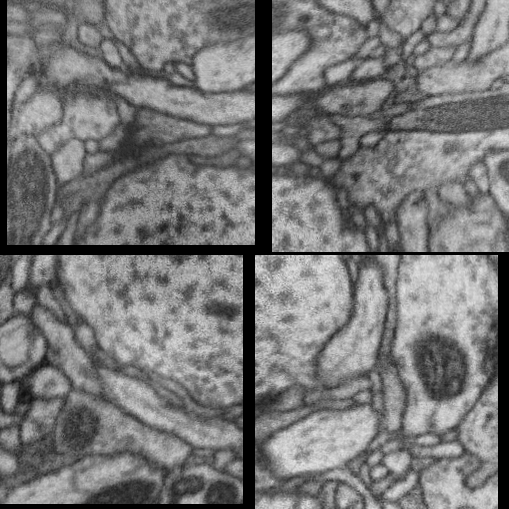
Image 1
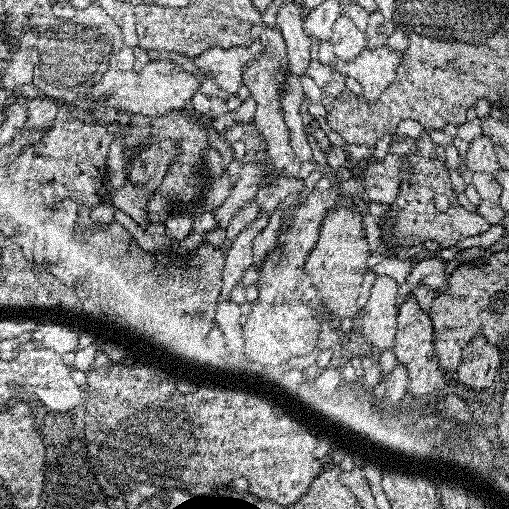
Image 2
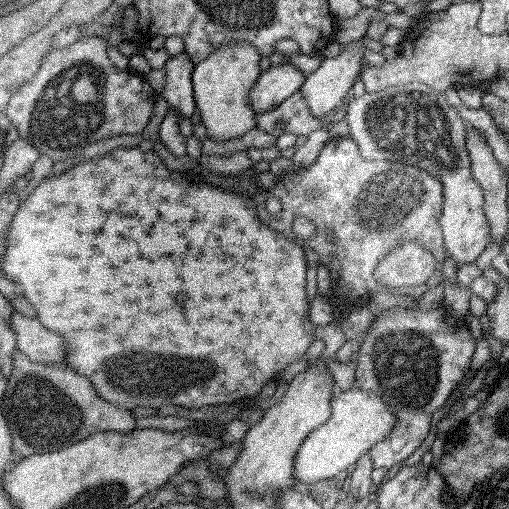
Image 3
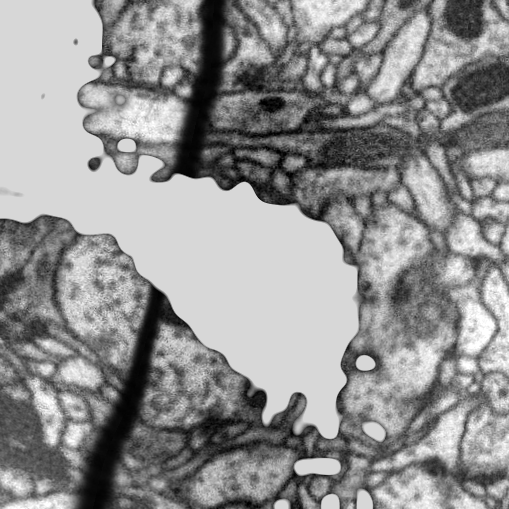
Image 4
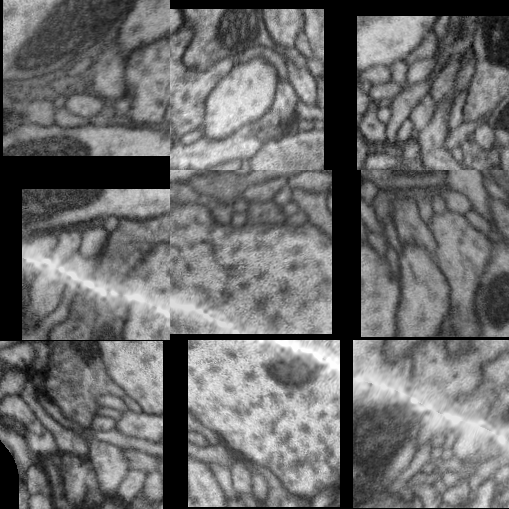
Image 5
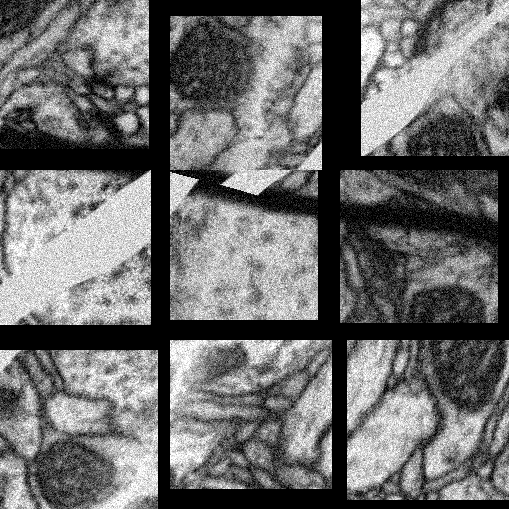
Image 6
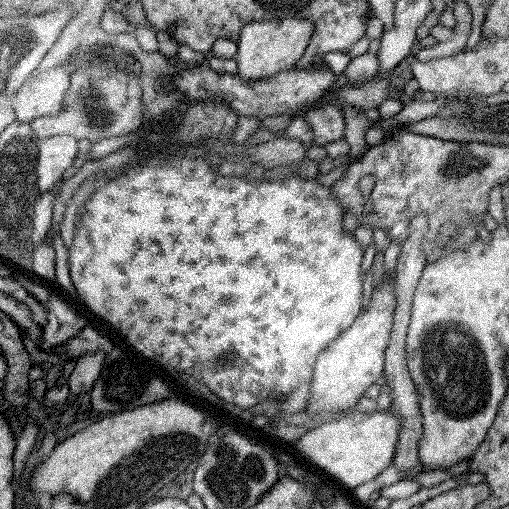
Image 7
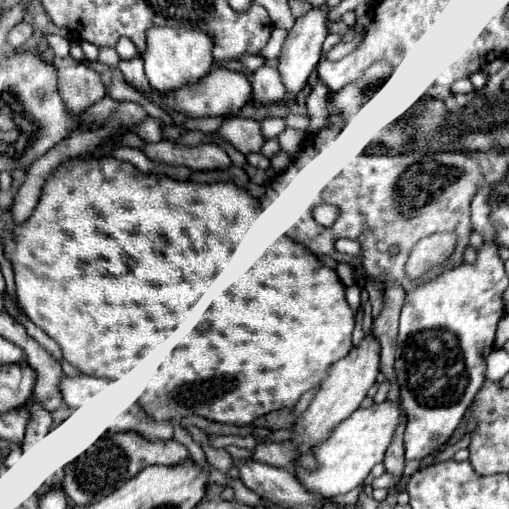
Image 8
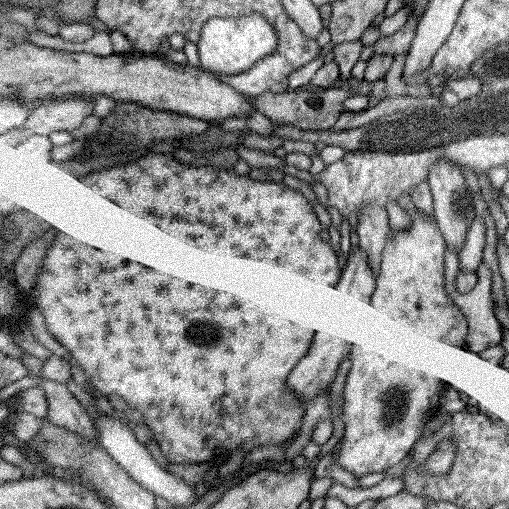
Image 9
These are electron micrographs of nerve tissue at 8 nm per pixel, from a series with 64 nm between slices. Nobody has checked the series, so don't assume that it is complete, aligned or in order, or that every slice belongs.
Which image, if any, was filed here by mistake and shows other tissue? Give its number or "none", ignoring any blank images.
2

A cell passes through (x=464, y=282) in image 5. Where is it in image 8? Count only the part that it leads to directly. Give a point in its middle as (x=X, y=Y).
(x=445, y=331)

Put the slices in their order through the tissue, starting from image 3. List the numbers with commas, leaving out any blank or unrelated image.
3, 6, 8, 7, 1, 9, 4, 5

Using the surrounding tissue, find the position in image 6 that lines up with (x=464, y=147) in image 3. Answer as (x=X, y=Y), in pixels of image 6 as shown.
(x=473, y=190)

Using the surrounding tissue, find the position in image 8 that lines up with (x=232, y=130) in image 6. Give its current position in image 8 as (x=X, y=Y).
(x=209, y=58)

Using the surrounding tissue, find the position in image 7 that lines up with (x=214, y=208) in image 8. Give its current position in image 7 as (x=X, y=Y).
(x=268, y=202)

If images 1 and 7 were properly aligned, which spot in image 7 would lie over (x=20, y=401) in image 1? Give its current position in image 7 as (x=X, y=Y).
(x=74, y=357)

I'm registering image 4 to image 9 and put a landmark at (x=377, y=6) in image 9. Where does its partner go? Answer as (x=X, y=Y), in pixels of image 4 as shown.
(x=345, y=15)

